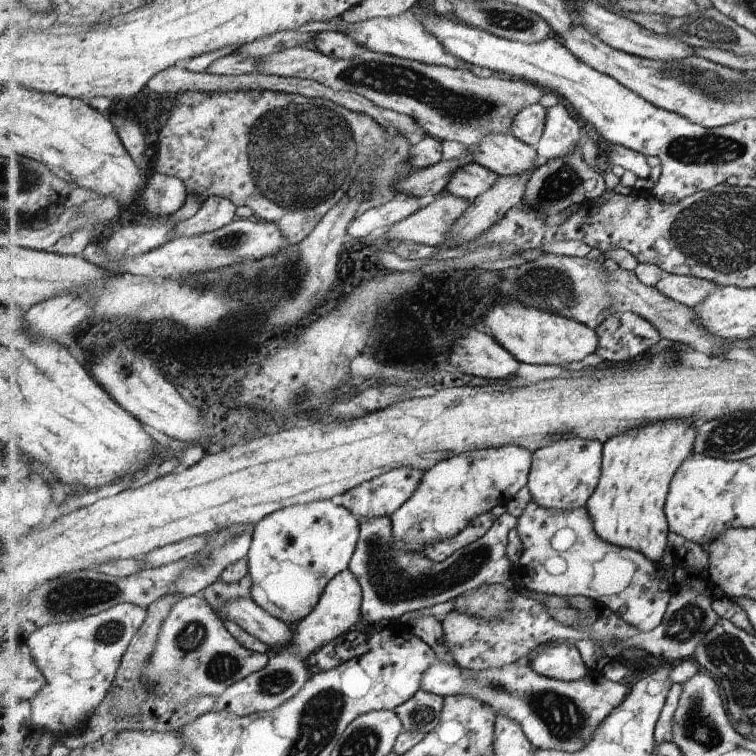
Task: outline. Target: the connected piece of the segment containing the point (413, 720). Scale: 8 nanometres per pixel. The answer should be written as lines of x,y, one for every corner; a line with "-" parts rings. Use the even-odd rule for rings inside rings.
421,689
394,711
401,718
405,731
423,732
426,735
441,722
445,703
445,697

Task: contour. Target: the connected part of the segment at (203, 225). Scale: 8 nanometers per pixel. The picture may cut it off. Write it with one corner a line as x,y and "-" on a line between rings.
210,196
202,202
199,212
187,220
176,223
173,232
175,237
197,236
227,226
237,217
237,205
231,200

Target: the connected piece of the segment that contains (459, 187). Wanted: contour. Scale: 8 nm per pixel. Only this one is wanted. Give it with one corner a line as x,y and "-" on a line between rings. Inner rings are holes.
467,162
459,168
458,172
455,172
454,176
451,176
446,192
472,202
487,192
497,182
499,176
500,174
479,163

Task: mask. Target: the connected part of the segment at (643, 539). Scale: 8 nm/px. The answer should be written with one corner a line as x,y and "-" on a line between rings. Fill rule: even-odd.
663,420
633,428
604,443
602,475
586,504
595,532
603,540
635,548
661,565
670,535
667,496
678,470
695,453
698,436
699,426
693,420

